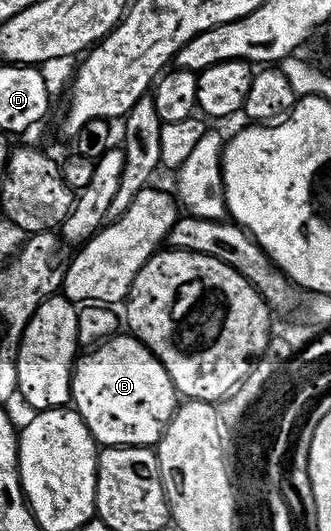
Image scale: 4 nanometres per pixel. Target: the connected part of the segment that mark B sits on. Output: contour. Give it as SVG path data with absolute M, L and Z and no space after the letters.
M118 333L105 340L104 343L96 344L92 348L90 355L82 354L77 362L73 365L73 389L71 392L72 406L83 417L83 421L87 425L87 429L92 433L94 439L97 440L101 447L153 447L161 439L161 435L165 431L165 427L171 421L171 417L177 411L179 406L179 396L177 387L171 381L171 377L167 373L167 369L163 369L161 362L156 359L143 344L133 335L128 333Z

